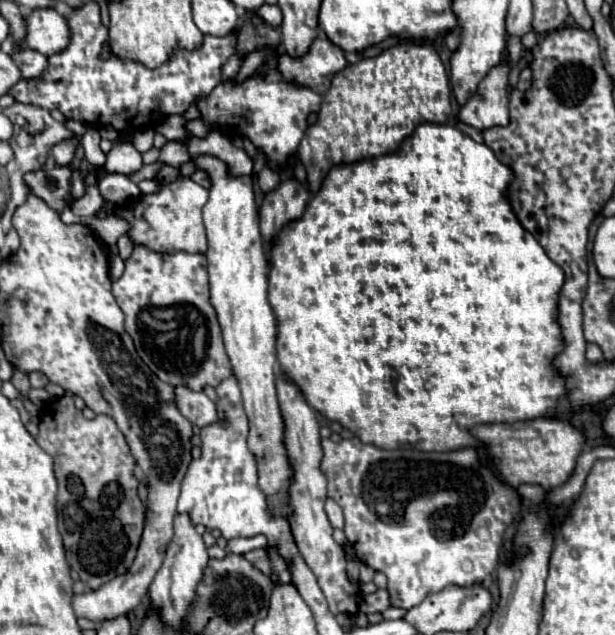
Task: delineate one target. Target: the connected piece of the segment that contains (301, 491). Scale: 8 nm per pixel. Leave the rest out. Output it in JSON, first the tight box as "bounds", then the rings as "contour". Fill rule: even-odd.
{"bounds":[277,374,359,614],"contour":[[[283,374],[277,376],[277,400],[279,400],[279,408],[281,408],[281,416],[285,422],[285,450],[287,450],[287,458],[289,458],[289,466],[293,470],[293,478],[291,478],[291,486],[289,486],[289,508],[291,508],[291,516],[289,516],[289,524],[291,524],[291,532],[297,540],[297,548],[299,552],[303,552],[303,558],[307,562],[307,566],[313,570],[313,574],[319,580],[319,586],[327,598],[329,610],[333,610],[333,614],[355,614],[359,610],[359,590],[355,584],[349,582],[347,574],[345,574],[345,552],[343,548],[333,540],[333,526],[327,520],[327,514],[323,510],[323,504],[327,500],[327,482],[325,482],[325,474],[321,474],[321,458],[323,458],[323,450],[321,450],[321,436],[319,436],[319,422],[315,412],[309,408],[309,404],[305,402],[301,390],[287,382],[283,378]]]}

